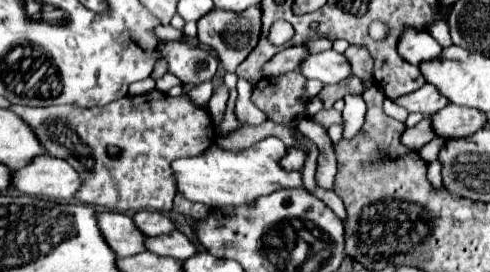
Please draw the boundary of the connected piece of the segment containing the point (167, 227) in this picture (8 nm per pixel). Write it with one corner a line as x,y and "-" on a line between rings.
138,211
138,213
132,215
132,221
138,227
138,231
144,233
146,237
166,235
166,233
174,231
172,221
158,211

